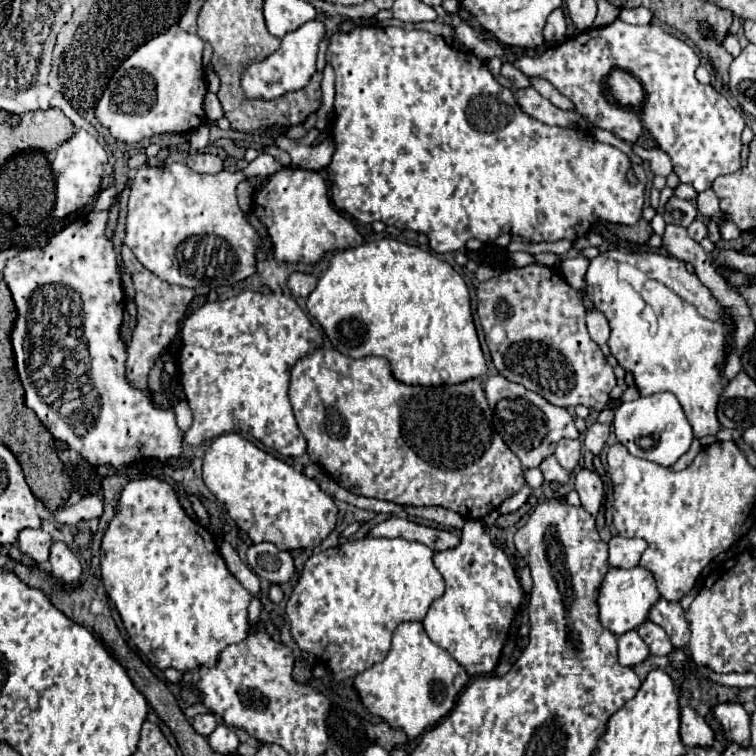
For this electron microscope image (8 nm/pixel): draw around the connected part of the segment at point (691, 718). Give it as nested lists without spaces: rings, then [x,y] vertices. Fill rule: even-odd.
[[[691,706],[681,708],[681,740],[685,746],[711,746],[713,730],[707,726],[703,716],[699,716]]]

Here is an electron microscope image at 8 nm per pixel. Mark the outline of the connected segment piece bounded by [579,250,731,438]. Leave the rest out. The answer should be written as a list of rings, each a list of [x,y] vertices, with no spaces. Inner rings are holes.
[[[609,250],[591,260],[585,274],[585,288],[583,292],[579,292],[585,310],[601,310],[601,314],[605,314],[611,326],[607,346],[611,354],[619,360],[619,364],[635,376],[635,386],[643,396],[657,392],[673,392],[689,424],[693,426],[695,438],[715,434],[719,430],[715,410],[717,396],[723,388],[721,368],[725,364],[725,342],[731,330],[729,318],[723,314],[711,292],[705,292],[705,286],[697,280],[697,276],[683,270],[683,282],[679,282],[679,286],[685,286],[687,296],[681,298],[679,294],[663,286],[663,312],[655,312],[657,328],[649,330],[651,326],[647,302],[643,300],[643,306],[647,308],[645,324],[645,320],[641,320],[641,314],[637,316],[635,310],[635,290],[629,284],[621,282],[617,276],[621,256],[623,254],[619,250]],[[689,288],[693,288],[693,292],[689,292]]]

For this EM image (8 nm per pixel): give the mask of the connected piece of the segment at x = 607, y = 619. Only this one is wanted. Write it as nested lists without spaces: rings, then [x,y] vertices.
[[[635,566],[631,570],[613,568],[609,572],[609,576],[605,576],[599,598],[597,598],[599,620],[607,630],[621,636],[629,630],[637,630],[639,626],[643,626],[649,620],[649,610],[653,608],[653,604],[659,598],[661,598],[661,594],[657,590],[655,576],[647,568],[643,568],[643,566]]]

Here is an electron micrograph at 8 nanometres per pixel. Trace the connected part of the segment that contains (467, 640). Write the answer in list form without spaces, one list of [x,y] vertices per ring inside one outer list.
[[[467,520],[461,544],[451,550],[435,552],[433,562],[445,580],[445,592],[441,598],[433,600],[423,620],[427,636],[437,646],[445,648],[469,676],[493,674],[515,612],[523,600],[523,590],[509,558],[491,542],[479,520]]]

